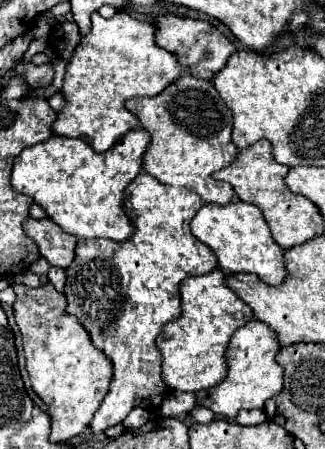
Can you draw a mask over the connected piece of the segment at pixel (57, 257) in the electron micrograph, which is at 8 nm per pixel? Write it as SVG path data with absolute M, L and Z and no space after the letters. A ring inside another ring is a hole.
M26 218L24 220L24 234L32 238L40 250L40 254L58 268L68 268L70 262L74 260L74 248L76 248L76 236L66 234L56 226L52 220L34 220Z

